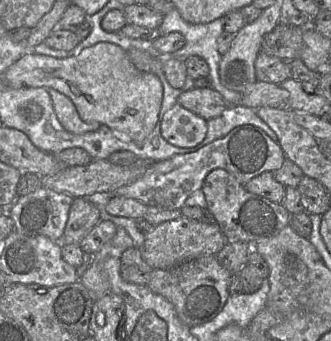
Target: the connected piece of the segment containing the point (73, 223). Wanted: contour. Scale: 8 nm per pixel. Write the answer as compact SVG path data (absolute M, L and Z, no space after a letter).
M77 197L72 201L68 220L59 244L77 244L101 221L97 206L88 198Z

